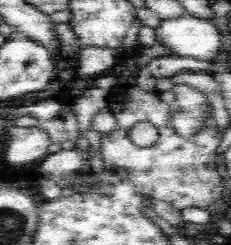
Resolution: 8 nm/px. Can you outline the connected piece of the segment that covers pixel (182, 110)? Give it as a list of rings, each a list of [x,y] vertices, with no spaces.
[[[174,84],[171,91],[176,96],[173,103],[179,105],[173,117],[173,129],[181,137],[192,137],[200,125],[204,125],[206,117],[213,117],[210,100],[204,96],[204,92],[186,84]]]

